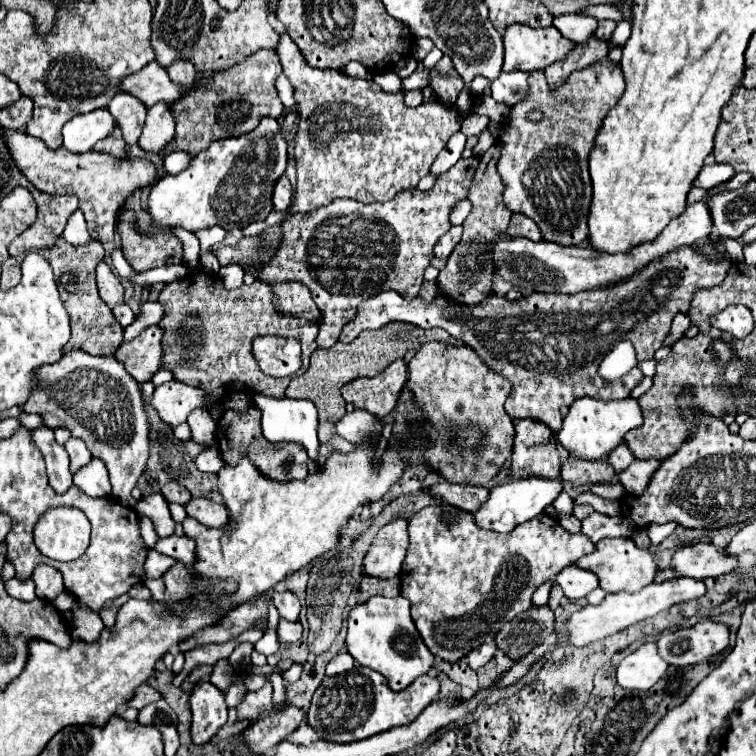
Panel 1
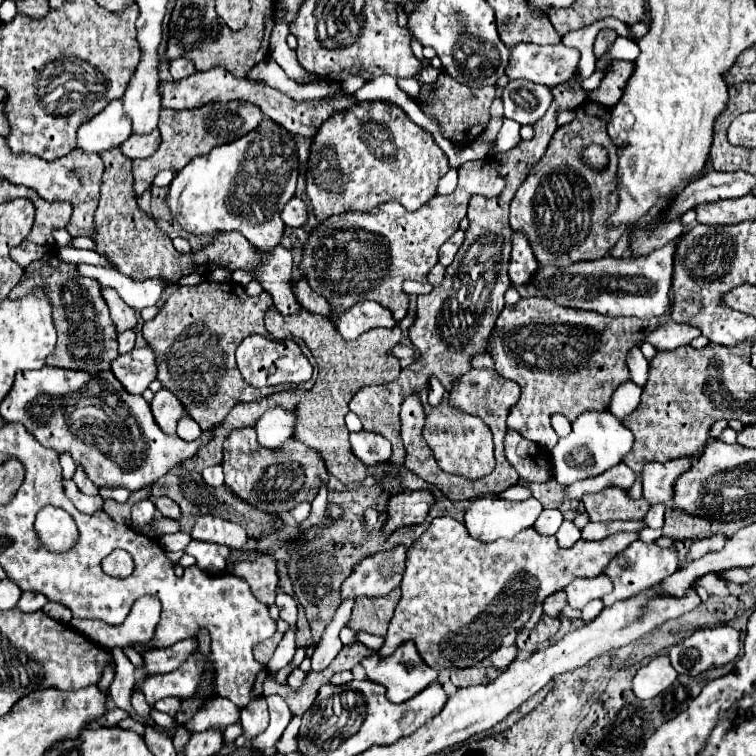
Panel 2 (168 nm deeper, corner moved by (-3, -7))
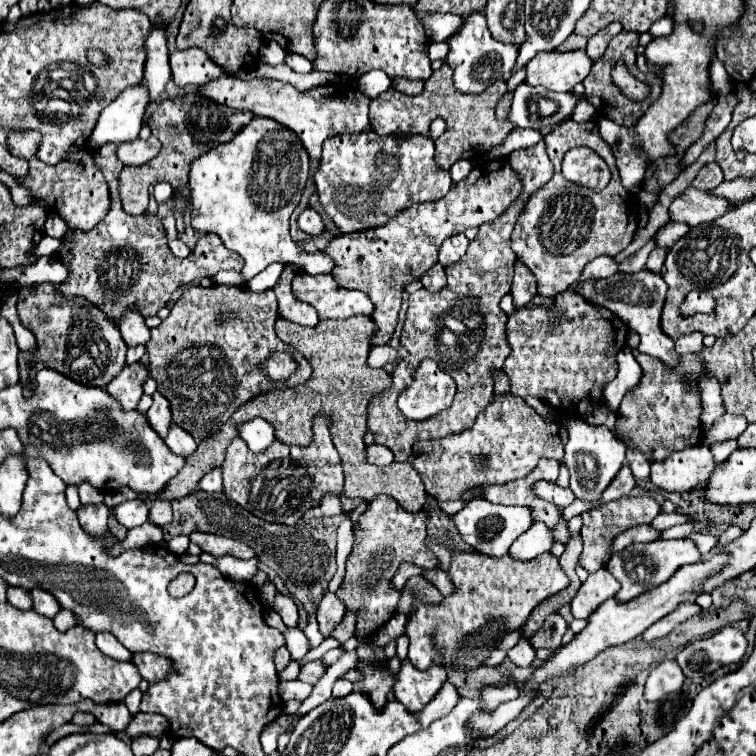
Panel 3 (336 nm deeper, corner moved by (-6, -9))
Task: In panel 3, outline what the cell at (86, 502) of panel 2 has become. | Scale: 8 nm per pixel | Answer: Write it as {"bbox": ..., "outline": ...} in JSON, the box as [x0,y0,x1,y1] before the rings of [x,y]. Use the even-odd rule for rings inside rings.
{"bbox":[78,504,110,538],"outline":[[[100,504],[98,508],[80,508],[78,510],[80,526],[84,532],[92,534],[92,538],[102,538],[102,534],[108,528],[108,516],[110,516],[110,510],[104,504]]]}

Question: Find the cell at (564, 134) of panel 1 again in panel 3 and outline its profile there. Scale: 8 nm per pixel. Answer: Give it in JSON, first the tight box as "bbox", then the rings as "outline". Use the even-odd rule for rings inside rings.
{"bbox":[512,120,638,300],"outline":[[[566,120],[548,132],[544,142],[546,152],[554,164],[554,176],[528,200],[512,232],[512,250],[516,258],[536,276],[538,296],[552,300],[554,296],[566,292],[580,278],[588,262],[598,256],[616,256],[632,242],[638,230],[638,202],[622,186],[610,146],[598,136],[598,126],[594,120],[582,124]],[[574,146],[592,148],[610,166],[612,178],[602,192],[578,188],[578,184],[570,184],[562,176],[562,158]]]}

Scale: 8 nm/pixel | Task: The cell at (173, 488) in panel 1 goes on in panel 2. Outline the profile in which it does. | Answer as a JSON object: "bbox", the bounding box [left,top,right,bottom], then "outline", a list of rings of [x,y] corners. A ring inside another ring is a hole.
{"bbox":[155,496,181,520],"outline":[[[167,496],[157,498],[157,500],[155,500],[155,506],[157,506],[157,510],[159,510],[165,518],[175,518],[175,520],[179,520],[179,518],[181,518],[179,504],[177,504],[177,502],[173,502],[173,500],[171,500],[171,498],[167,498]]]}

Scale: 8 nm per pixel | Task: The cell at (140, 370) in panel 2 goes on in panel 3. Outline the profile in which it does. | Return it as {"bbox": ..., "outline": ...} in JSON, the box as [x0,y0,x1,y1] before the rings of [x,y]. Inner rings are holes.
{"bbox":[106,362,148,412],"outline":[[[140,362],[132,364],[132,366],[124,366],[124,370],[118,374],[118,378],[114,378],[106,386],[106,392],[114,400],[118,400],[118,404],[122,406],[124,412],[134,410],[142,398],[142,384],[146,378],[148,378],[148,370]]]}

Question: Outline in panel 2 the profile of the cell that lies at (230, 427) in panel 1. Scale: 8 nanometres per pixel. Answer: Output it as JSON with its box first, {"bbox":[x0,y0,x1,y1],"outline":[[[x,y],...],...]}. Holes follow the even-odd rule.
{"bbox":[223,428,327,514],"outline":[[[253,428],[233,430],[223,444],[225,484],[247,504],[267,514],[285,514],[299,502],[311,502],[321,482],[327,482],[327,470],[321,456],[309,446],[291,440],[279,450],[267,450],[257,442]]]}

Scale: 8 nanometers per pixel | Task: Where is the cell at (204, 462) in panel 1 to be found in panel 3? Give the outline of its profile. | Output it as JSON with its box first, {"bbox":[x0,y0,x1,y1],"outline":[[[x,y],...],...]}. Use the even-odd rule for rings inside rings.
{"bbox":[200,468,222,492],"outline":[[[214,468],[210,474],[206,474],[200,480],[200,488],[204,492],[222,492],[222,470]]]}

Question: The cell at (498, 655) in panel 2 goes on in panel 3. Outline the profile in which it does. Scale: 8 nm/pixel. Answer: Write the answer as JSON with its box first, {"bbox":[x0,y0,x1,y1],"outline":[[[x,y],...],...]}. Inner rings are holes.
{"bbox":[508,638,536,666],"outline":[[[522,638],[514,648],[510,648],[508,650],[508,658],[516,664],[516,666],[530,666],[532,662],[534,662],[534,658],[536,658],[536,652],[534,652],[534,648],[532,648],[532,644],[526,640],[526,638]]]}

